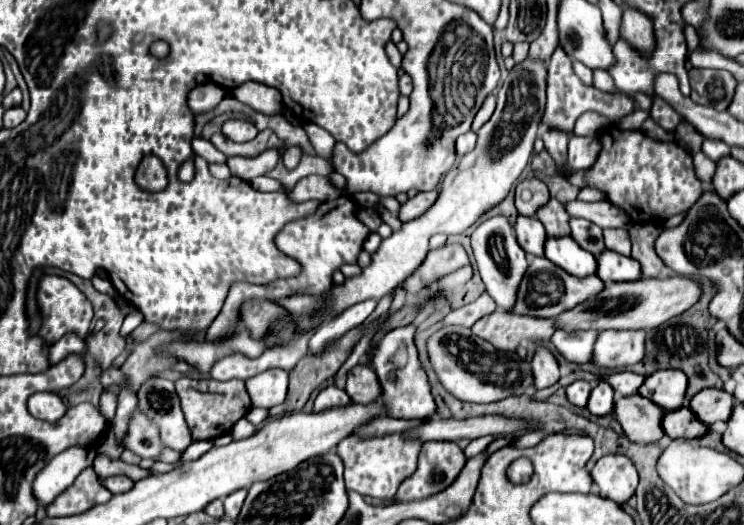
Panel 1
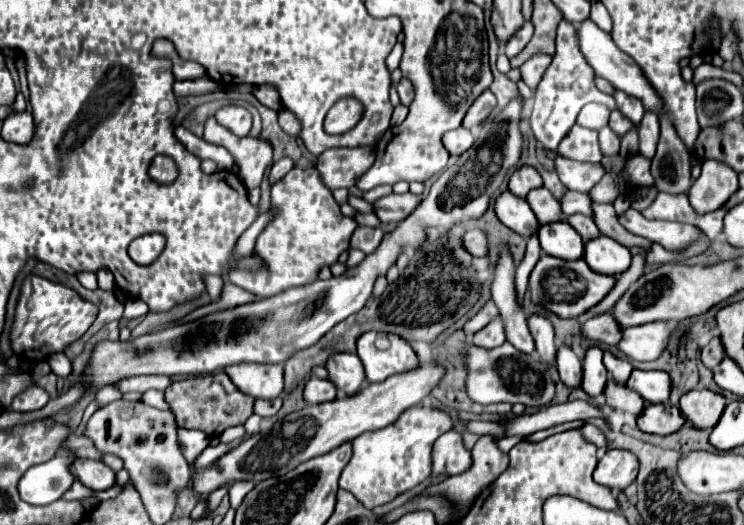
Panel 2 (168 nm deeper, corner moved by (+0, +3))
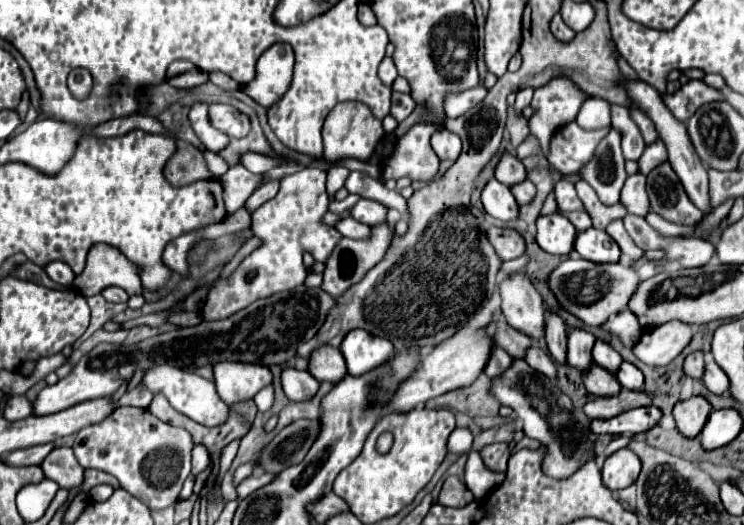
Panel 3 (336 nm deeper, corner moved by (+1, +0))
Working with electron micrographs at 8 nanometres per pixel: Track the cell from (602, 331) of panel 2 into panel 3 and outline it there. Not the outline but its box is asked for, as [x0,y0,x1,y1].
[603,309,643,347]

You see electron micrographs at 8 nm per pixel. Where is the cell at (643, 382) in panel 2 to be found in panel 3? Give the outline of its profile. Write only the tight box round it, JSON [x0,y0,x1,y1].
[615,361,643,391]

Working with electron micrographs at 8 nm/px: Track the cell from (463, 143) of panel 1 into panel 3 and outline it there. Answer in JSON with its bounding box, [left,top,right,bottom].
[431,129,461,161]

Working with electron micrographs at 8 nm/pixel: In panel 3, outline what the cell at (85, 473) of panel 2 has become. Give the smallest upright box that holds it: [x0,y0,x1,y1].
[39,447,83,489]

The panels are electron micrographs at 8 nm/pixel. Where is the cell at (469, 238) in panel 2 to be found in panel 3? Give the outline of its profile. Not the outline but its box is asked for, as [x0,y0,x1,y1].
[487,227,525,261]

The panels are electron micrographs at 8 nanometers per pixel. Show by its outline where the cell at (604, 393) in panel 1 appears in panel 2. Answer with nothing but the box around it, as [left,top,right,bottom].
[582,348,608,398]

